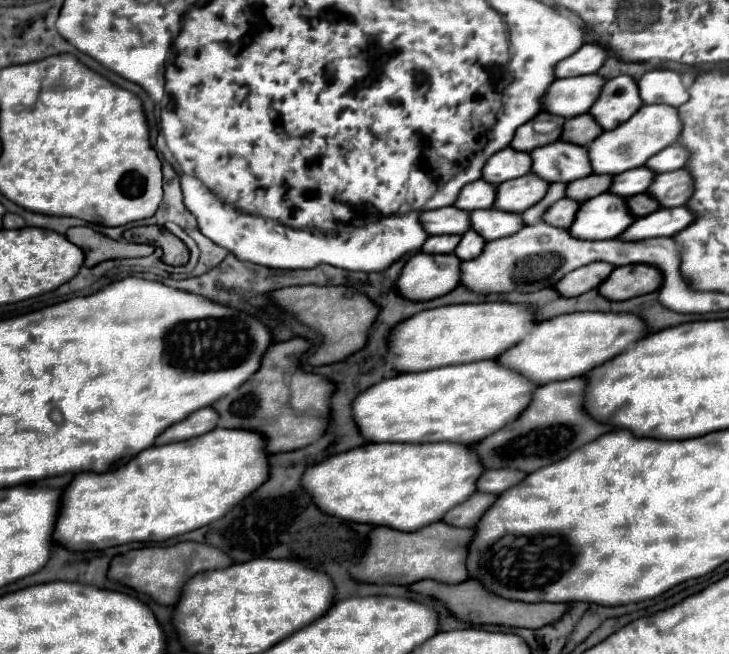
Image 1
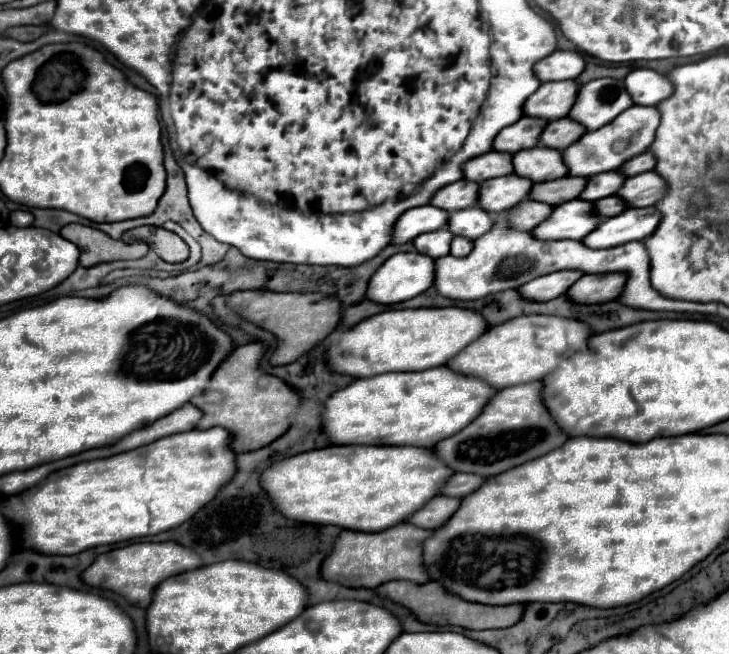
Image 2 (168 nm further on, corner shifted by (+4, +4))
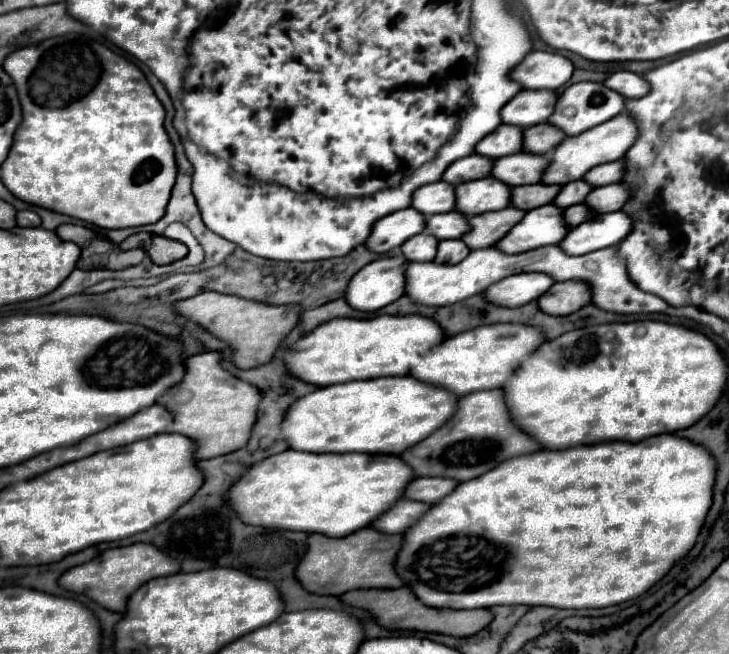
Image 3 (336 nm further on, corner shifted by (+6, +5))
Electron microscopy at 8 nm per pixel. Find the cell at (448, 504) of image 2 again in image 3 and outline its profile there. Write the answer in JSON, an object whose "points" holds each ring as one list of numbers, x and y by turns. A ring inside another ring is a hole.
{"points":[[401,498,401,502,397,502,397,506,393,506,393,510,389,510,389,514,385,514,385,518,377,518,377,522,373,522,373,528,381,530,381,532,389,532,389,534,403,534,429,508,431,506,425,502]]}

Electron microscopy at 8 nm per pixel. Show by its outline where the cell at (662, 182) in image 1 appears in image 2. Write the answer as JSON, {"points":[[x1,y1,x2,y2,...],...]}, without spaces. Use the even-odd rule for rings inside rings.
{"points":[[647,171,635,177,627,177,623,187,619,187,617,197,625,201,627,207,651,207,667,193,667,183,655,173]]}

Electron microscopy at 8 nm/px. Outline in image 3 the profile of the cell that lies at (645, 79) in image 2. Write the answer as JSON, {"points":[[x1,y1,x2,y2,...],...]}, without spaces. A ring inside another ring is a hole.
{"points":[[621,70,621,72,613,72,607,80,605,86,617,90,619,94,623,94,627,100,635,100,635,98,643,98,651,92,651,84,635,72,629,70]]}

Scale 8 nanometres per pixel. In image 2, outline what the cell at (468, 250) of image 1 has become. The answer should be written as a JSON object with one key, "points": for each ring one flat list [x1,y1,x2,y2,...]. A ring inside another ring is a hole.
{"points":[[453,237,451,241,451,255,455,257,463,257,463,255,469,255,471,253,471,247,473,247,473,241,469,239,463,239,463,237]]}

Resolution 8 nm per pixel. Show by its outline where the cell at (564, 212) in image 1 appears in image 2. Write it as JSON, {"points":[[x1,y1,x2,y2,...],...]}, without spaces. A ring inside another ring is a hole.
{"points":[[521,201,511,209,511,227,531,231,541,221,545,221,551,215,551,207,547,203,535,203,535,201]]}

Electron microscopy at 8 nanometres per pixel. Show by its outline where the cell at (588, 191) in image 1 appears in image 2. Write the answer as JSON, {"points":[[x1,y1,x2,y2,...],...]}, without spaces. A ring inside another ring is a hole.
{"points":[[563,177,563,179,555,179,547,183,535,183,531,187,529,199,549,203,551,207,555,207,565,201,577,199,585,187,585,181,587,179,579,179,579,177]]}

